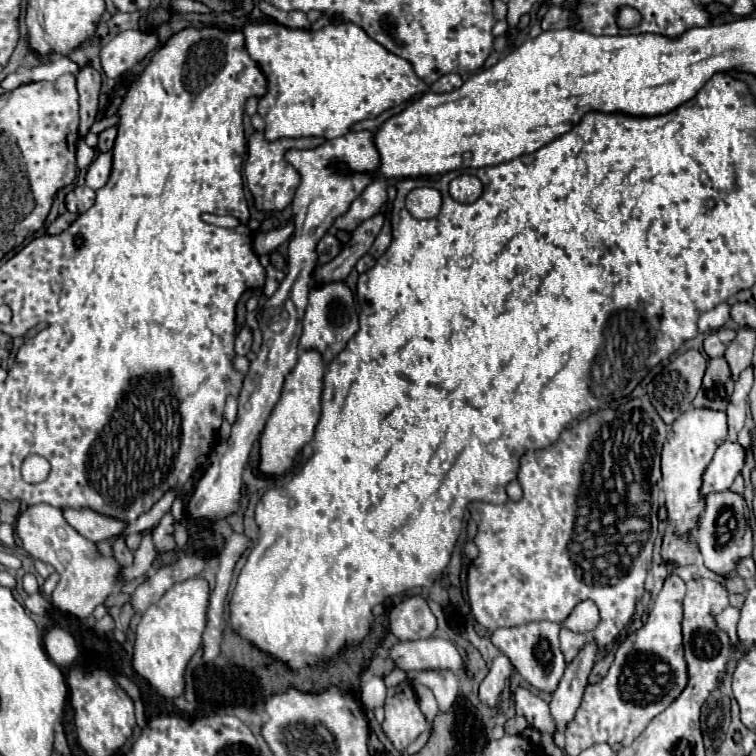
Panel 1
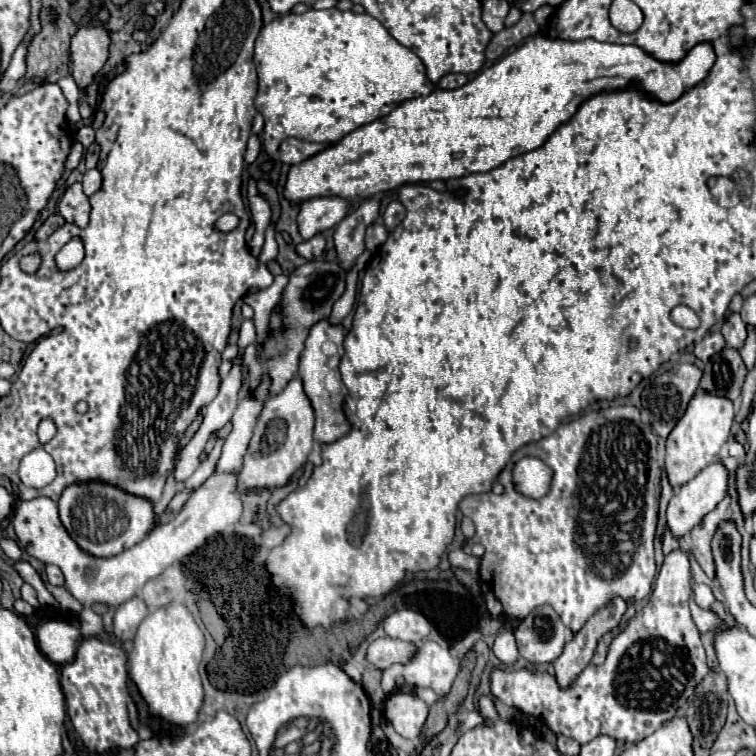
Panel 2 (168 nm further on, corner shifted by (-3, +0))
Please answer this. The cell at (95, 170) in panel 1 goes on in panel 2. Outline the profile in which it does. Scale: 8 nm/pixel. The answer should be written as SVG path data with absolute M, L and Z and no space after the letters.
M88 169L88 171L84 173L82 185L84 185L84 193L86 193L86 195L96 193L96 191L102 187L102 173L100 173L100 169Z

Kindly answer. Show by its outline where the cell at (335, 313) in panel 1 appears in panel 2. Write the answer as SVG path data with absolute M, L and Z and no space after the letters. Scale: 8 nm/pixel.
M322 319L318 323L314 323L308 331L306 343L304 343L304 351L300 357L300 377L304 381L304 391L314 407L314 415L316 415L316 427L314 427L314 441L318 445L322 443L332 443L340 437L344 437L350 431L350 423L346 421L344 413L342 413L342 399L346 397L346 387L340 379L340 371L338 371L338 363L340 357L344 355L344 337L346 337L346 329L342 323L332 325L330 319Z

